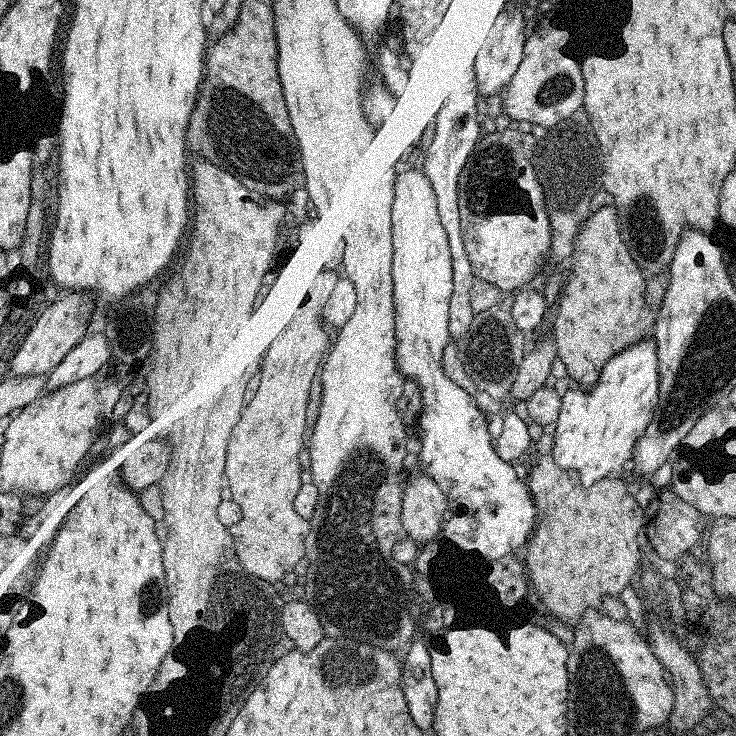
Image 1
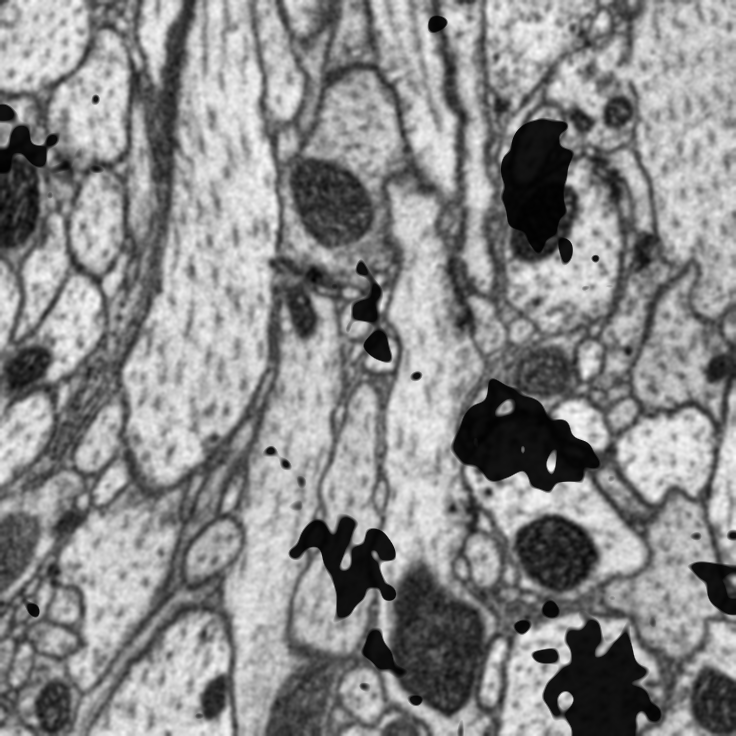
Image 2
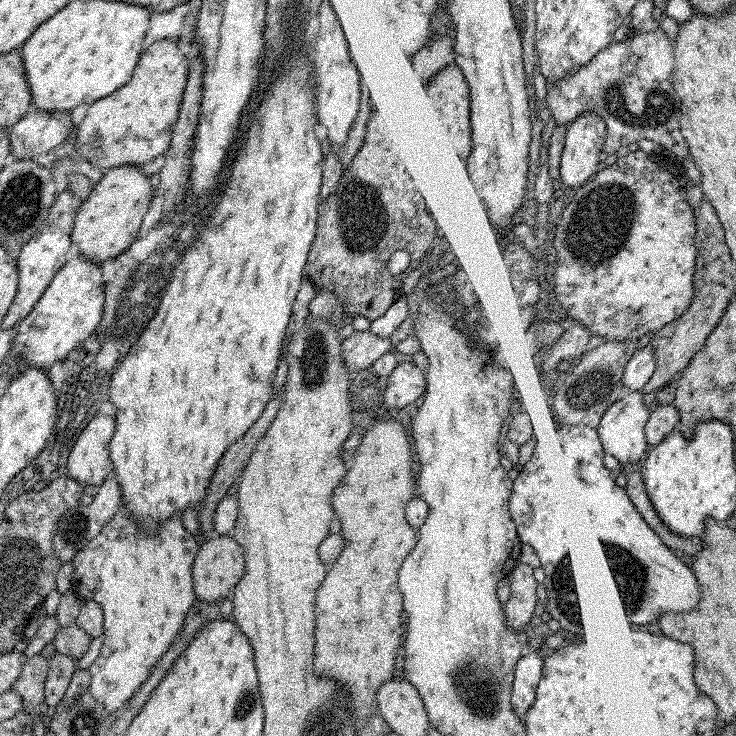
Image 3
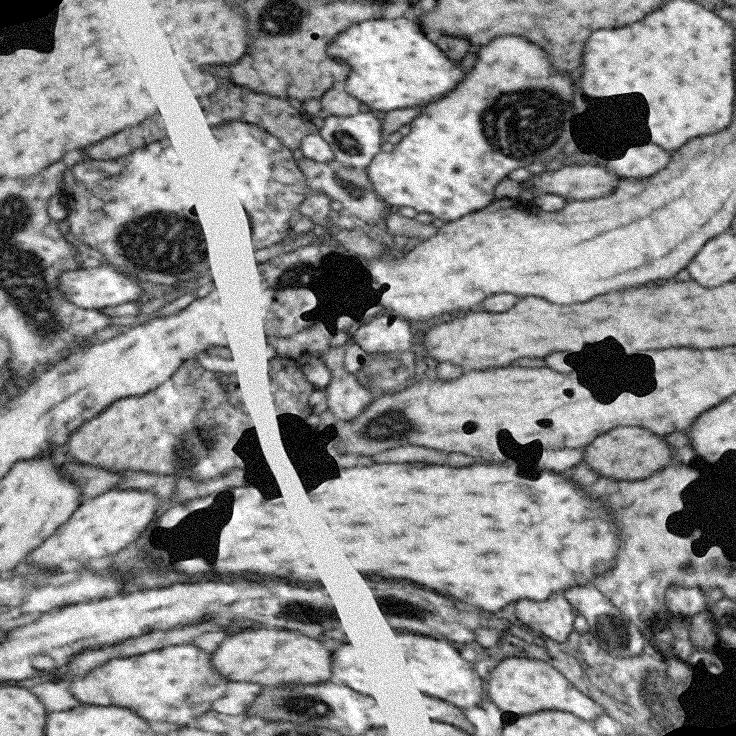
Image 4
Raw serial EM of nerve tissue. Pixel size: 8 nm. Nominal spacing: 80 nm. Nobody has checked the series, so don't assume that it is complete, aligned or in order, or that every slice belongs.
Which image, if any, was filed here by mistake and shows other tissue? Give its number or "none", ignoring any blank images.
none

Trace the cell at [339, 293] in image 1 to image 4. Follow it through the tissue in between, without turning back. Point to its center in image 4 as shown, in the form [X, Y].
[386, 334]

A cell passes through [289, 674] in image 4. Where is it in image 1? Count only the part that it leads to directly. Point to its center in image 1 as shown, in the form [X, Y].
[1, 207]

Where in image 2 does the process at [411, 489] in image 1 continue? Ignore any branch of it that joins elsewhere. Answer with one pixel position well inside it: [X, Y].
[484, 557]

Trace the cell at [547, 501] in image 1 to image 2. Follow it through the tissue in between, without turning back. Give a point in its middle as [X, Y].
[673, 598]

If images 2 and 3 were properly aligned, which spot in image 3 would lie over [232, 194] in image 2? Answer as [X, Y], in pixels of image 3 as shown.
[271, 204]

